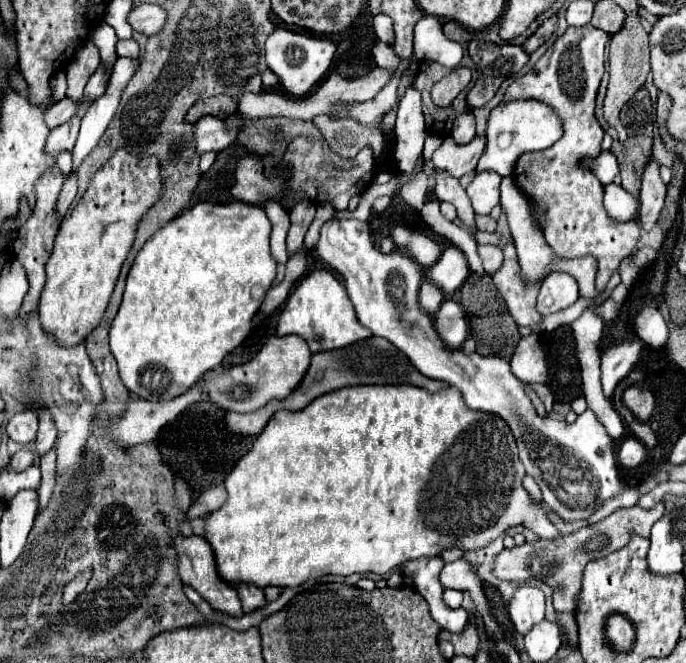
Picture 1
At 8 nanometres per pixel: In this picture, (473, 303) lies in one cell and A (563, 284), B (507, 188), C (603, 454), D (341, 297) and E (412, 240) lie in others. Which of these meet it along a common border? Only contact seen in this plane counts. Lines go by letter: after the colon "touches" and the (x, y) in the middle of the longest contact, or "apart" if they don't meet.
A: apart
B: apart
C: touches (465, 314)
D: apart
E: apart

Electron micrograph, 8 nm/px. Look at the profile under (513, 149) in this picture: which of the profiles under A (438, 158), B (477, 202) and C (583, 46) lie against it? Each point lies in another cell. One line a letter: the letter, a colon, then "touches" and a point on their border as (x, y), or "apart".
A: touches (483, 152)
B: touches (491, 170)
C: touches (554, 115)

